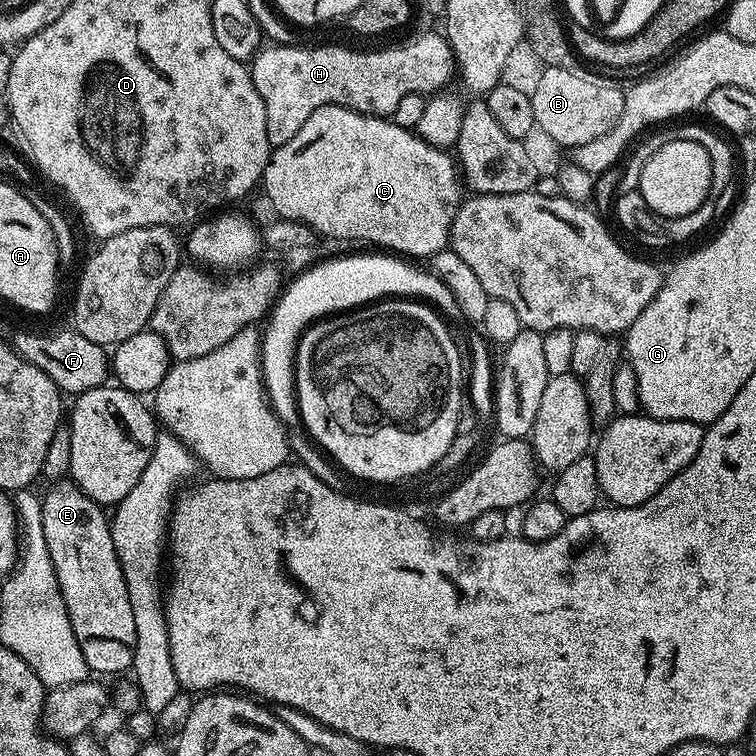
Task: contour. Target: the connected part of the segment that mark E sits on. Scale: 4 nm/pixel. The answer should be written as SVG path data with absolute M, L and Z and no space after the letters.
M70 478L49 483L47 487L48 493L43 493L40 501L42 534L46 536L50 562L54 562L56 584L68 611L70 626L74 626L74 638L78 638L78 646L82 646L82 658L86 658L89 673L101 677L112 676L115 672L127 673L135 662L135 618L130 608L126 578L123 577L122 566L115 554L109 513L90 499Z

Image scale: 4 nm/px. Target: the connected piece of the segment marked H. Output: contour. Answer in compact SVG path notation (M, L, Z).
M424 32L413 38L409 44L401 48L384 48L381 52L355 52L352 48L335 48L328 44L325 48L298 48L291 44L276 44L275 46L261 47L260 51L250 61L252 81L266 106L266 138L273 149L278 149L298 130L302 130L302 122L314 114L322 106L337 104L360 112L363 116L391 117L401 98L406 94L423 92L435 94L449 87L448 83L454 80L458 69L452 48L443 35L436 32Z

